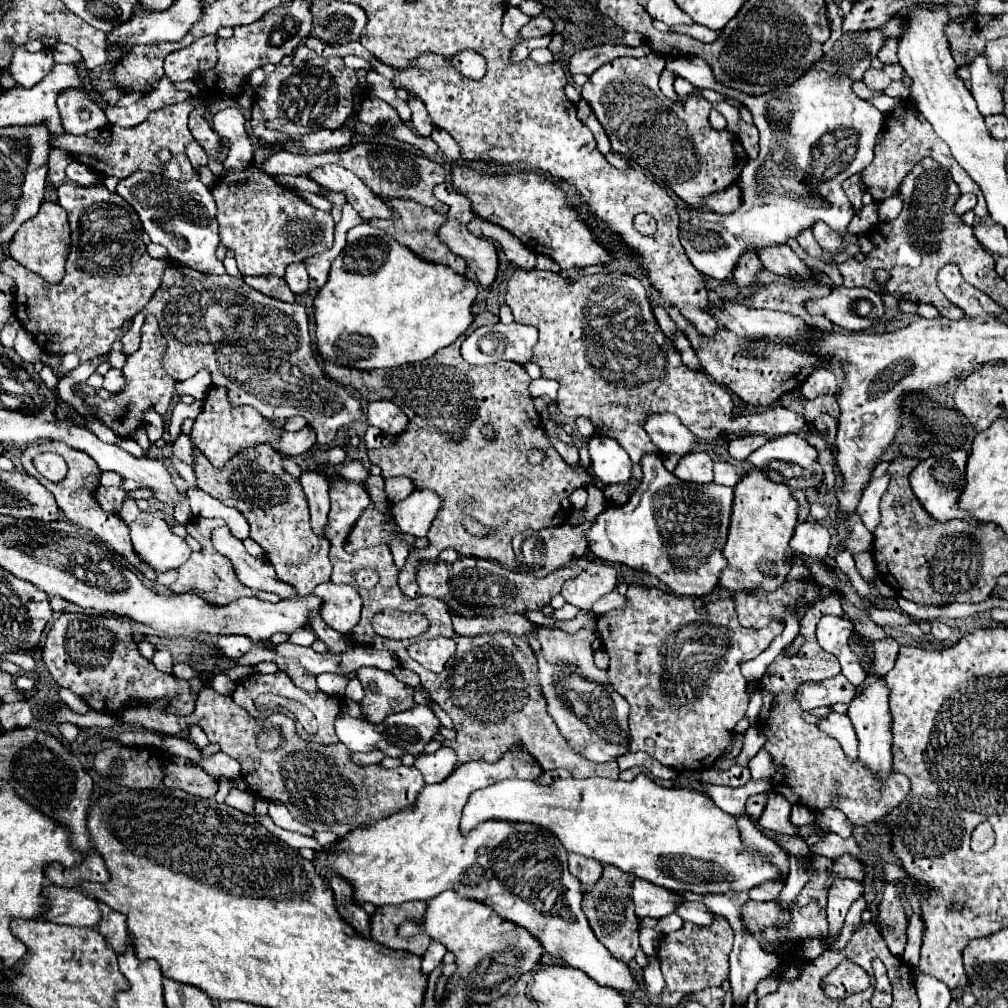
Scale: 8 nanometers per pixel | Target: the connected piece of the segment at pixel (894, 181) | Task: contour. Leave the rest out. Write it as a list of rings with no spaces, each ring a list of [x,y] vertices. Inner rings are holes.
[[[900,104],[890,114],[890,120],[888,120],[886,128],[882,130],[882,142],[878,142],[878,146],[874,148],[874,160],[862,172],[864,174],[864,186],[866,186],[866,190],[874,196],[874,200],[880,200],[880,202],[886,200],[900,186],[904,174],[908,174],[912,170],[912,166],[916,166],[916,162],[920,162],[924,156],[930,156],[936,162],[940,162],[942,166],[946,166],[952,172],[954,182],[960,186],[960,192],[972,192],[972,194],[976,194],[976,198],[978,198],[978,204],[974,208],[976,222],[986,220],[988,218],[986,202],[984,202],[984,196],[980,194],[980,188],[976,186],[976,182],[972,182],[972,178],[968,178],[968,174],[958,166],[958,162],[952,158],[952,154],[948,150],[948,144],[942,142],[932,132],[932,128],[928,128],[928,120],[922,114],[906,114],[906,104]]]

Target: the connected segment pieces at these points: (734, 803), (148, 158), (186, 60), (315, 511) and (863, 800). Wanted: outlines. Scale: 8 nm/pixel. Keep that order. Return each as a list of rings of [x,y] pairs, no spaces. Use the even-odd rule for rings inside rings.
[[[750,780],[748,784],[740,786],[740,788],[730,788],[730,786],[716,786],[716,784],[702,784],[704,790],[708,792],[710,798],[714,798],[714,802],[728,814],[736,816],[736,814],[746,814],[744,804],[746,798],[752,794],[760,794],[766,788],[770,788],[768,782],[754,782]]]
[[[188,100],[168,106],[164,110],[152,112],[146,122],[132,126],[132,128],[120,128],[120,126],[106,126],[98,138],[90,136],[70,136],[52,134],[50,144],[52,148],[64,150],[72,160],[86,164],[90,170],[94,170],[98,176],[116,176],[118,180],[128,178],[130,174],[144,170],[152,174],[162,174],[166,178],[176,180],[188,180],[192,178],[192,166],[186,156],[186,144],[190,144],[194,138],[188,130],[188,114],[192,110],[192,104]],[[156,148],[168,148],[172,152],[172,158],[168,162],[160,160],[160,150]]]
[[[200,38],[188,48],[168,54],[164,60],[164,72],[172,82],[184,82],[196,78],[200,70],[210,70],[216,66],[216,60],[216,38]]]
[[[306,472],[300,478],[300,484],[304,488],[310,514],[312,514],[312,530],[316,536],[324,536],[324,528],[328,526],[328,512],[330,512],[330,500],[328,500],[328,480],[320,472]]]
[[[828,596],[824,598],[824,602],[810,606],[806,610],[806,616],[800,622],[800,634],[806,638],[800,652],[794,658],[778,656],[768,666],[766,674],[760,680],[760,686],[766,690],[766,696],[758,716],[758,724],[762,732],[766,734],[764,748],[772,754],[776,762],[776,774],[772,778],[774,792],[782,794],[790,804],[802,804],[810,810],[826,808],[832,802],[830,796],[840,794],[842,798],[838,800],[838,810],[842,810],[854,826],[862,826],[890,814],[910,794],[912,786],[908,776],[896,774],[896,772],[888,780],[888,786],[876,786],[876,782],[872,782],[872,774],[868,774],[868,770],[864,770],[860,762],[856,764],[846,762],[844,750],[838,740],[830,738],[828,734],[820,732],[814,724],[806,724],[800,718],[802,710],[800,706],[796,706],[796,700],[792,698],[792,690],[796,690],[800,682],[806,682],[806,680],[818,682],[842,672],[838,660],[832,654],[824,652],[816,640],[816,624],[826,614],[844,616],[838,596]]]

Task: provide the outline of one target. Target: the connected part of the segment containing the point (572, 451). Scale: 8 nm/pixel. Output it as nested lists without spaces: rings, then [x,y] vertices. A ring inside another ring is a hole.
[[[550,438],[550,444],[560,452],[560,456],[564,458],[564,462],[566,462],[570,468],[576,468],[576,466],[578,466],[578,448],[576,448],[576,446],[566,446],[564,442],[554,440],[554,438]]]

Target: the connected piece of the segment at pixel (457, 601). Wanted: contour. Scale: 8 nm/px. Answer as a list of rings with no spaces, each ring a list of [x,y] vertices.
[[[460,558],[452,564],[436,560],[434,564],[420,566],[418,586],[422,596],[432,596],[442,600],[456,616],[500,616],[500,614],[520,614],[526,616],[528,610],[542,610],[552,596],[560,594],[562,584],[578,574],[576,568],[564,566],[550,574],[548,578],[532,578],[530,574],[510,570],[498,562],[480,558]]]

